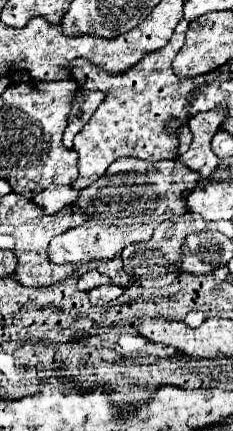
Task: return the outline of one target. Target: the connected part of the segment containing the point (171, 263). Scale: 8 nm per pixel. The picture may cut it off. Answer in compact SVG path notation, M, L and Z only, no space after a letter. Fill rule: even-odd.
M185 212L183 216L179 216L177 220L167 220L163 222L151 236L151 240L147 242L141 242L141 244L133 244L133 246L127 246L123 252L121 252L121 260L123 260L123 270L133 278L133 282L141 284L141 286L169 286L177 274L179 274L179 268L181 268L181 246L183 246L183 240L189 236L189 234L195 234L199 230L207 230L209 224L193 214L193 212Z

